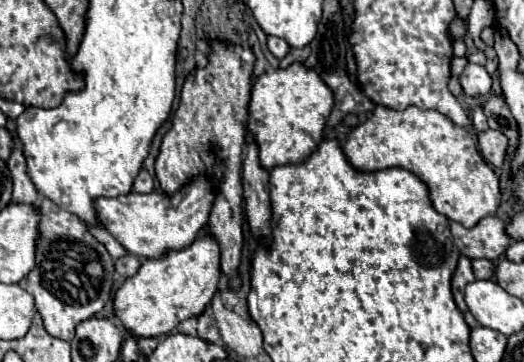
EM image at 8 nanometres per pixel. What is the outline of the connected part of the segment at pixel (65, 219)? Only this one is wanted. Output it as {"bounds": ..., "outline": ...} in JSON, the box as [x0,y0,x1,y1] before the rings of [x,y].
{"bounds":[18,199,114,341],"outline":[[[44,199],[40,203],[40,211],[42,211],[42,219],[40,219],[42,237],[38,239],[38,247],[36,247],[36,267],[18,285],[34,297],[36,311],[42,315],[42,321],[44,321],[44,329],[52,337],[70,341],[74,327],[80,321],[102,311],[102,307],[108,303],[110,291],[112,291],[114,263],[112,263],[106,247],[94,239],[94,235],[86,229],[86,225],[76,215],[68,213],[66,209],[62,209],[60,205],[56,205],[50,199]]]}

